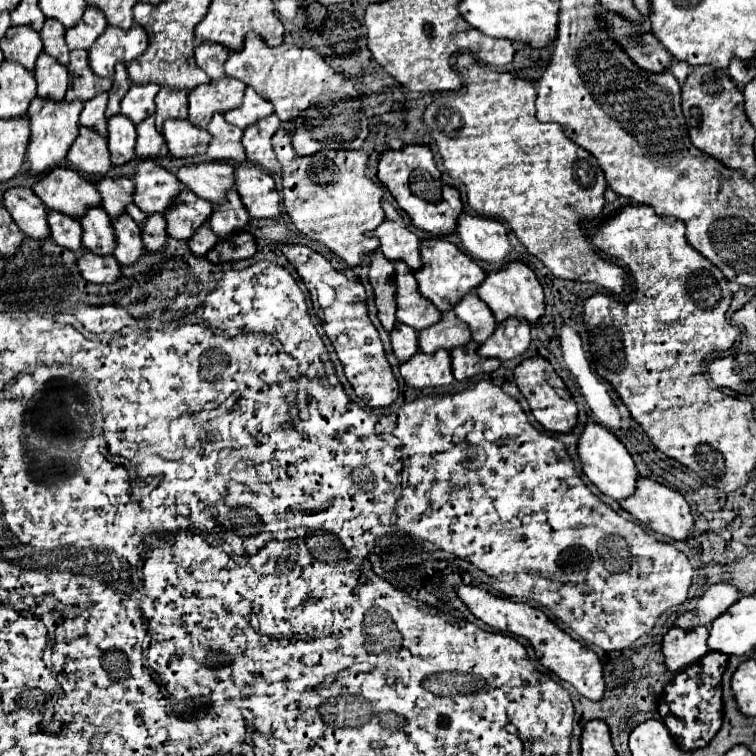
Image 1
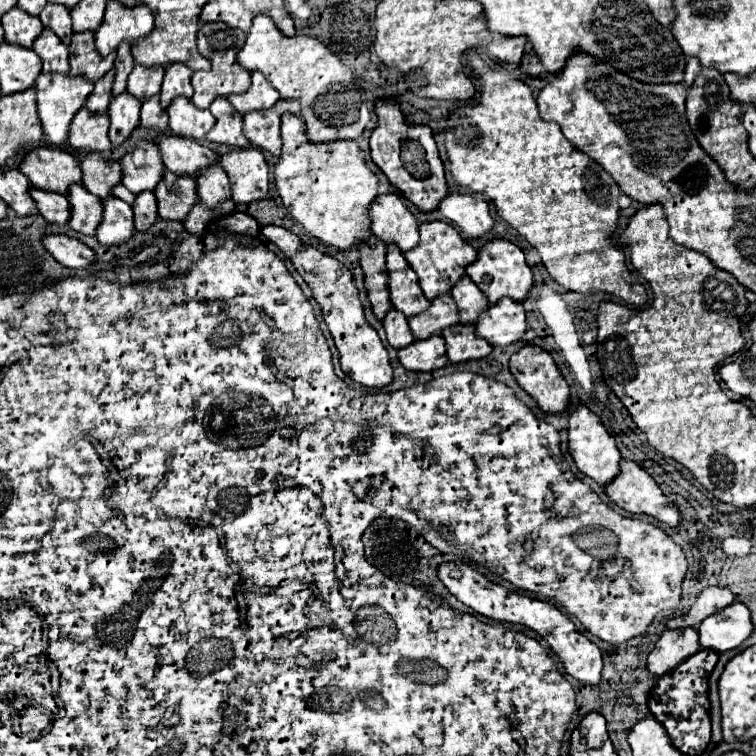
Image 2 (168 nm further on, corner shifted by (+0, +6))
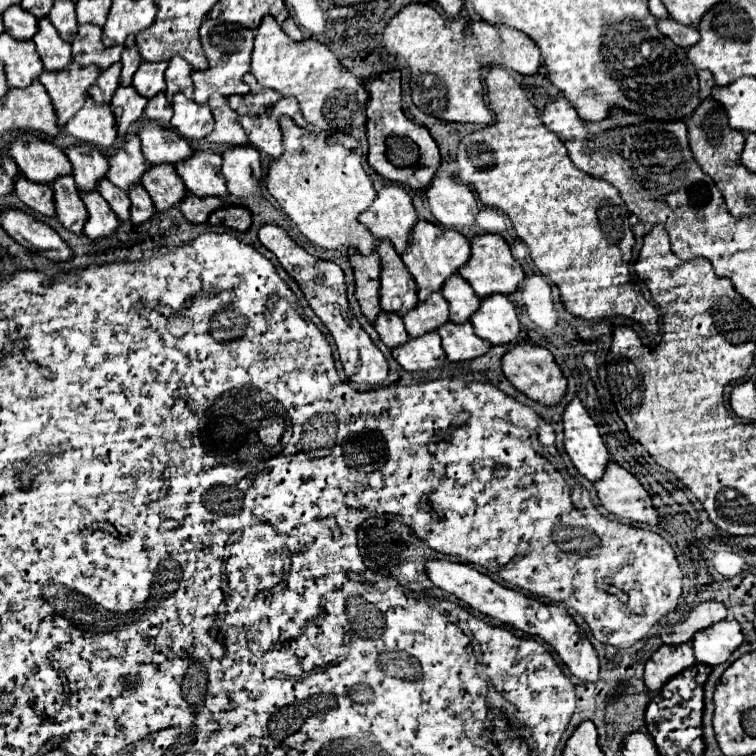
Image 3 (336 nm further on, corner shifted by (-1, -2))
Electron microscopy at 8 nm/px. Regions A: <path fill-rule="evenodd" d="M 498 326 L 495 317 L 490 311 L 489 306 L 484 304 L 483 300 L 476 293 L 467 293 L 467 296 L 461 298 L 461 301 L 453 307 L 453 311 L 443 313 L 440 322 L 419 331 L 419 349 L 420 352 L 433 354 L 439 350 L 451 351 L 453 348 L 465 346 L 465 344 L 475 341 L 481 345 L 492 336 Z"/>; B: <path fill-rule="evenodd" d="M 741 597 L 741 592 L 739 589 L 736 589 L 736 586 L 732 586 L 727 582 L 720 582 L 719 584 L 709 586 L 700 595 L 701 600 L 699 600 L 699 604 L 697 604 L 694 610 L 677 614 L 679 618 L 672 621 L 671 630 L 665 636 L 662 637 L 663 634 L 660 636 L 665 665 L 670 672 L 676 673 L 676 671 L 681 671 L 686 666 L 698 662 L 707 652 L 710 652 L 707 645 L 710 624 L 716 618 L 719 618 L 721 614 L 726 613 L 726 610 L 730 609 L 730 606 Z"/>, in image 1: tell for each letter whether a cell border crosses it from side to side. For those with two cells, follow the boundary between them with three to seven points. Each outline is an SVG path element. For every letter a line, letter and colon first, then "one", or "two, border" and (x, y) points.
A: two, border (453, 310), (470, 330), (470, 336), (473, 340)
B: two, border (672, 624), (682, 629), (691, 629), (701, 625), (705, 625), (708, 628)

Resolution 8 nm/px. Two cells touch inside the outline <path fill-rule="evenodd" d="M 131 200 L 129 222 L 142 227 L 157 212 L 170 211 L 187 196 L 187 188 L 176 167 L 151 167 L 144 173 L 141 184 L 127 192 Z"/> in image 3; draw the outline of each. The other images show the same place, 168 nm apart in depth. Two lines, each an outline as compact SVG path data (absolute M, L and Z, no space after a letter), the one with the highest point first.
M151 167L144 173L141 185L150 194L157 212L170 211L187 196L187 188L176 167Z
M141 184L131 187L131 191L127 192L127 194L131 200L129 222L142 227L143 223L151 221L151 218L157 213L152 198Z

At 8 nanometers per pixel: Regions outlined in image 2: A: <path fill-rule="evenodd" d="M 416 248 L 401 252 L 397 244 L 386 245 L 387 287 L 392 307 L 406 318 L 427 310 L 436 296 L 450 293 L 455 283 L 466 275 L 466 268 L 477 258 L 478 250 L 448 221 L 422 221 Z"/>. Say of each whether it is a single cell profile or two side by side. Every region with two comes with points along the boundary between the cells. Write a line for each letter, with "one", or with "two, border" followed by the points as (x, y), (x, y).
A: two, border (404, 253), (403, 257), (415, 273), (420, 290), (429, 301)

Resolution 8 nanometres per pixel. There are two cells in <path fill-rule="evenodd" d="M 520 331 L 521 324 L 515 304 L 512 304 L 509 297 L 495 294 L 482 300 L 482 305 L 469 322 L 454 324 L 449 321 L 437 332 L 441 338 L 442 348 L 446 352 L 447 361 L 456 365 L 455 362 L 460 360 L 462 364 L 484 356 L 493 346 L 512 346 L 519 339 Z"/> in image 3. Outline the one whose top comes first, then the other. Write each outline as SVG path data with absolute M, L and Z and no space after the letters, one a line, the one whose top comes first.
M488 296L469 320L476 336L493 346L512 346L519 339L520 319L509 297Z
M449 321L437 332L441 338L442 348L446 352L447 361L453 365L460 360L462 364L484 356L493 347L493 344L476 336L470 321L465 324L454 324Z

